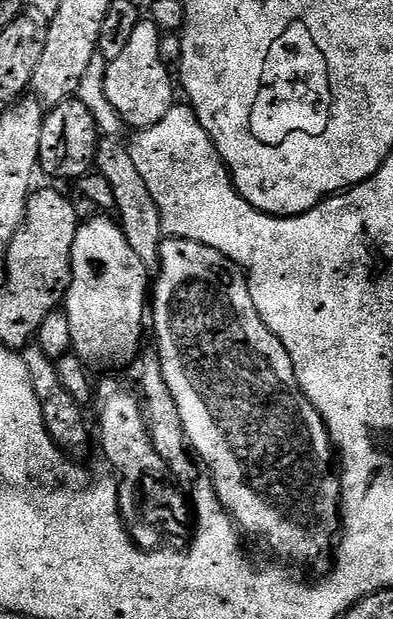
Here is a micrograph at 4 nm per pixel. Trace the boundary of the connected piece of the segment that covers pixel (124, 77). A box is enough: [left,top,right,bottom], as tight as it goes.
[103,18,177,130]

